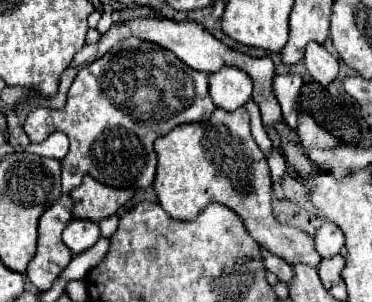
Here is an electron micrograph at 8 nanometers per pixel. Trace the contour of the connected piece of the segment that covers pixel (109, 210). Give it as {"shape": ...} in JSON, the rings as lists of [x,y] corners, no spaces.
{"shape":[[[86,177],[82,185],[70,193],[70,197],[74,199],[74,219],[88,219],[92,223],[98,223],[114,215],[124,203],[128,203],[134,197],[134,191],[106,187]]]}

